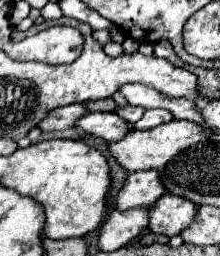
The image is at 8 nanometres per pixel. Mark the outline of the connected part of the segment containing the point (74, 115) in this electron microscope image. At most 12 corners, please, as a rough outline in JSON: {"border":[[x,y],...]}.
{"border":[[84,104],[50,112],[38,128],[42,132],[66,130],[86,114]]}

